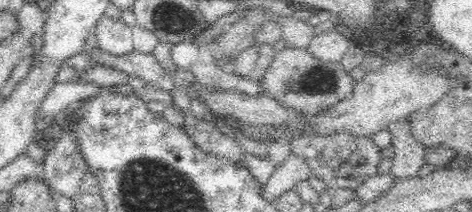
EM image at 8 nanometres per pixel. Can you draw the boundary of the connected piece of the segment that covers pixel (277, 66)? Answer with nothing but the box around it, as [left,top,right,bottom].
[254,45,354,113]

